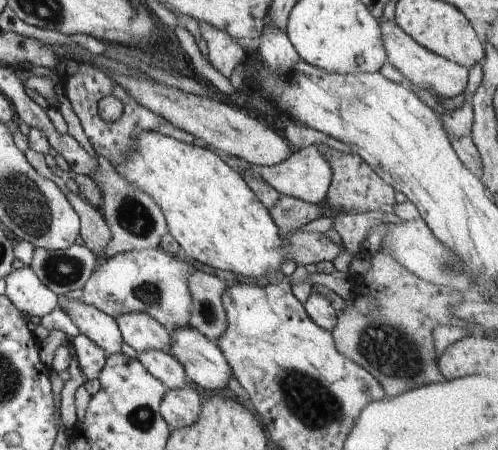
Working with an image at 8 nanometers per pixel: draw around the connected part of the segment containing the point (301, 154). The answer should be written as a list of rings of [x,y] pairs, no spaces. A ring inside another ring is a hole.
[[[319,144],[302,148],[301,151],[293,150],[284,162],[272,166],[256,166],[243,158],[239,159],[227,155],[221,155],[221,157],[232,170],[241,173],[243,177],[256,176],[256,178],[262,178],[264,182],[270,184],[281,195],[296,197],[309,203],[324,203],[331,183],[330,164],[328,164],[324,154],[320,152]]]

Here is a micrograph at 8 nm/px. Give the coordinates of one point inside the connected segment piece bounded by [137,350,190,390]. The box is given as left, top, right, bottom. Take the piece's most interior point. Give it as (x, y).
(164, 367)

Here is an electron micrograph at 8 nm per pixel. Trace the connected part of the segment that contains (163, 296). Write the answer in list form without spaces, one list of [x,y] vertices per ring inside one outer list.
[[[162,247],[120,252],[107,257],[92,273],[82,288],[80,302],[96,306],[104,314],[116,316],[130,312],[149,314],[170,333],[178,326],[189,326],[192,296],[188,290],[188,274],[194,266],[165,252]]]

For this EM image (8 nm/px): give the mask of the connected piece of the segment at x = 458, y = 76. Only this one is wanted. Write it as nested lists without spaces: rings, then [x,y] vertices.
[[[381,17],[379,23],[382,40],[384,40],[384,48],[386,48],[386,54],[388,54],[388,62],[396,70],[400,70],[400,74],[404,76],[407,82],[414,84],[414,86],[420,86],[420,88],[432,90],[442,99],[458,96],[458,94],[464,92],[468,84],[469,68],[454,64],[454,62],[450,62],[450,60],[446,60],[446,58],[442,58],[442,56],[434,54],[425,46],[418,44],[394,20],[384,20]]]

